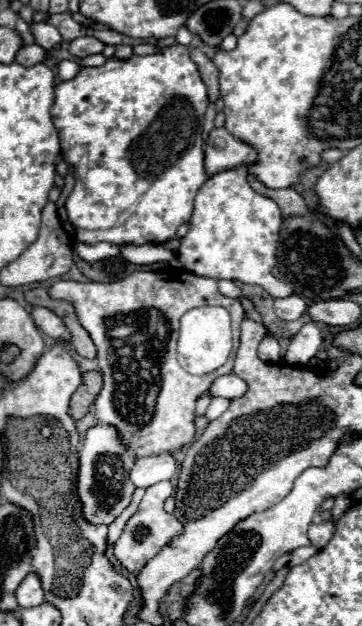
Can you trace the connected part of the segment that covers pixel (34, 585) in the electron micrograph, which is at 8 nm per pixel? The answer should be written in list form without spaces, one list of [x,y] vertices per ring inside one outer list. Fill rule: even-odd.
[[[34,571],[28,573],[26,579],[20,583],[20,587],[16,589],[16,599],[18,599],[20,607],[34,607],[44,601],[42,581]]]

